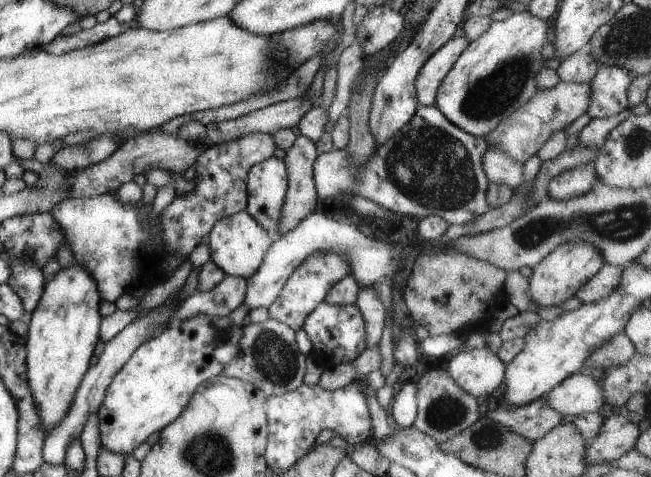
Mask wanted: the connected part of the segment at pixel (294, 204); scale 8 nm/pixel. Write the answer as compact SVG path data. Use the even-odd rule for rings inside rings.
M304 135L296 137L292 148L284 155L283 161L286 165L288 175L288 190L284 200L284 206L282 206L282 212L280 212L278 230L276 230L280 236L284 236L290 230L294 230L300 222L304 222L316 210L319 196L314 184L313 166L318 155L314 140Z

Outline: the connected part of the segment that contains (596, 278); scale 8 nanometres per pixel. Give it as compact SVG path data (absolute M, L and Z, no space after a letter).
M604 263L602 268L594 276L591 276L584 286L580 286L576 297L582 304L596 304L598 300L612 294L612 290L620 284L622 272L624 272L624 267Z

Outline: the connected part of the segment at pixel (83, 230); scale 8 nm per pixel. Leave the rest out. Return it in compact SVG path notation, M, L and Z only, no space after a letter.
M106 192L92 198L66 198L61 200L51 213L60 228L64 230L67 244L70 244L74 258L78 260L84 270L92 274L98 284L101 298L108 302L116 302L120 296L131 291L136 274L144 266L142 252L146 256L160 258L162 274L170 277L184 262L178 254L170 254L162 240L160 232L160 217L156 224L140 220L140 210L135 204L122 204L116 200L113 192Z

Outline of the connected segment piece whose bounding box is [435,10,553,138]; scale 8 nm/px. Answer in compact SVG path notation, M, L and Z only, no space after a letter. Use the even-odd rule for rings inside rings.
M529 10L513 11L504 22L492 21L480 38L468 43L452 70L442 79L437 90L436 108L460 130L475 137L488 136L488 132L492 132L502 120L522 108L538 92L536 74L543 66L553 64L542 56L542 48L548 38L546 34L551 25L552 21L532 16Z

